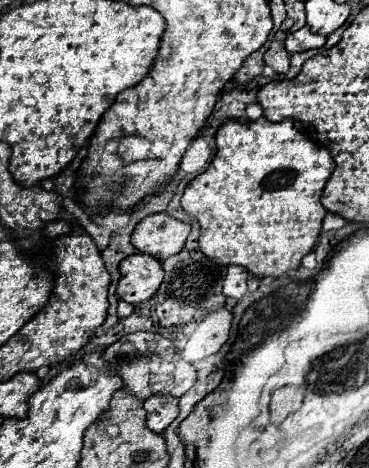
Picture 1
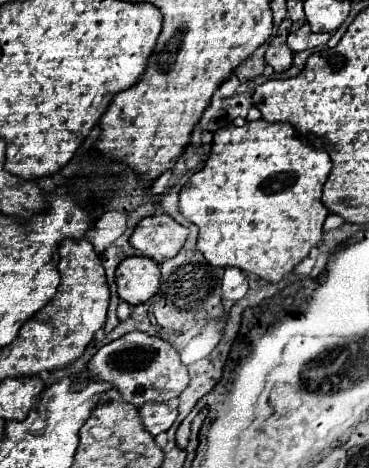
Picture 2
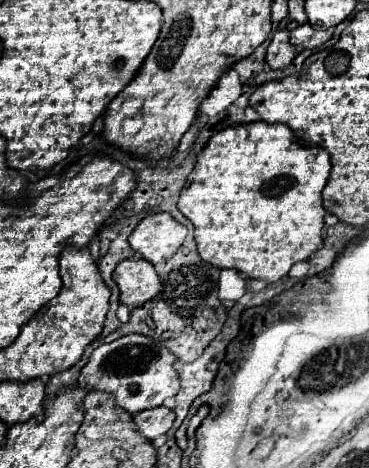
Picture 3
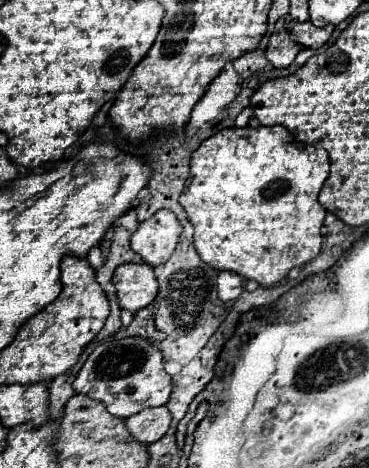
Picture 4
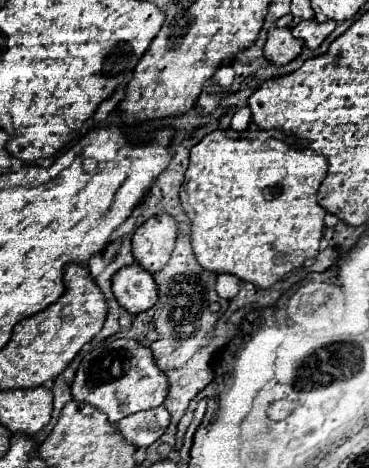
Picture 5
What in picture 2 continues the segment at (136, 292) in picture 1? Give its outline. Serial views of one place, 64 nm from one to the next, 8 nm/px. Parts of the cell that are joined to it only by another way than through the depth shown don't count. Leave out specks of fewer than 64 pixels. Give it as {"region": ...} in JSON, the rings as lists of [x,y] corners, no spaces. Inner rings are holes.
{"region":[[[130,256],[120,262],[116,268],[116,282],[118,282],[118,296],[136,306],[140,302],[150,300],[160,286],[160,268],[148,256]]]}

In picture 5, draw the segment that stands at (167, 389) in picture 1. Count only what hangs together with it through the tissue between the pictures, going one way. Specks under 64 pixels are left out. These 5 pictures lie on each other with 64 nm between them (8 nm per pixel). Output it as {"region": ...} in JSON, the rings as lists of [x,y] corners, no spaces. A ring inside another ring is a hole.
{"region":[[[122,338],[116,340],[116,346],[98,346],[82,358],[72,382],[72,396],[100,408],[110,422],[118,422],[134,412],[160,406],[168,396],[168,378],[156,366],[150,348],[138,340]]]}

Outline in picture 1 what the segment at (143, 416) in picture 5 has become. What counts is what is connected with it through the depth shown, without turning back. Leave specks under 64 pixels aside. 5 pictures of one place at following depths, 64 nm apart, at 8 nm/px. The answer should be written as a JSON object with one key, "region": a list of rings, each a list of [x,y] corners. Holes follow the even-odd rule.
{"region":[[[170,394],[164,396],[150,396],[144,402],[144,408],[148,412],[148,426],[154,432],[164,432],[178,416],[178,398],[172,398]]]}

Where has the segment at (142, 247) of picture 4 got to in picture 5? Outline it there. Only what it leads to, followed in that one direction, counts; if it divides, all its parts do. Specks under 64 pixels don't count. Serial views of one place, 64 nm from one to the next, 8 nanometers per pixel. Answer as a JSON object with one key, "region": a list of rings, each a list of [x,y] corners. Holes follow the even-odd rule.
{"region":[[[166,212],[156,214],[132,234],[132,254],[138,264],[142,264],[148,272],[156,274],[170,258],[176,236],[178,230],[174,218]]]}

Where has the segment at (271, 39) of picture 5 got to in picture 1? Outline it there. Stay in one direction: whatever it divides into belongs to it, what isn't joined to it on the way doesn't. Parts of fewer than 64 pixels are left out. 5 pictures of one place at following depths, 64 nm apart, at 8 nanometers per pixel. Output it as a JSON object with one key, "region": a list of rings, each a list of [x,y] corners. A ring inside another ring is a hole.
{"region":[[[270,42],[270,48],[264,54],[264,62],[274,68],[278,74],[286,74],[290,68],[290,54],[284,48],[284,42]]]}

